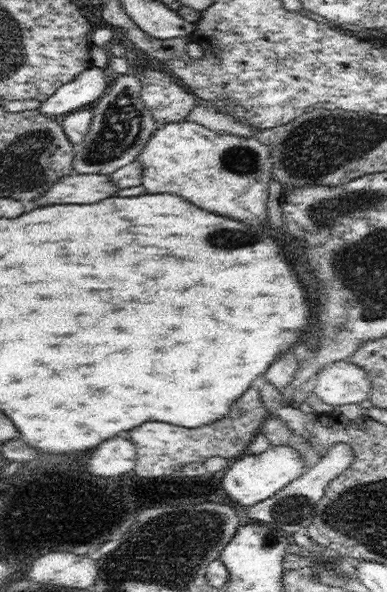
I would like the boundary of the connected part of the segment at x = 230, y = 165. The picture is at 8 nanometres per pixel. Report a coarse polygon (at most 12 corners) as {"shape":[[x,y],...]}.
{"shape":[[180,120],[135,161],[151,194],[267,222],[274,156]]}

